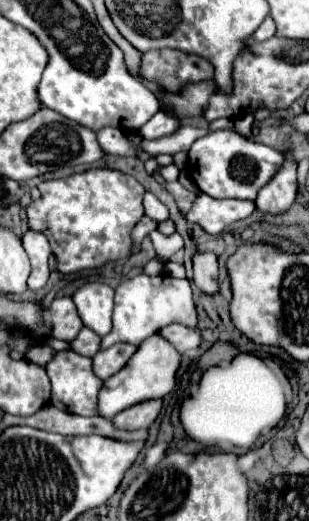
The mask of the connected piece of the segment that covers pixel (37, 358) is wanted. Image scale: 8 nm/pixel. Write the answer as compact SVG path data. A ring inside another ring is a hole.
M32 346L28 352L26 352L26 358L30 362L36 362L36 364L42 364L46 366L54 356L54 350L50 346Z

